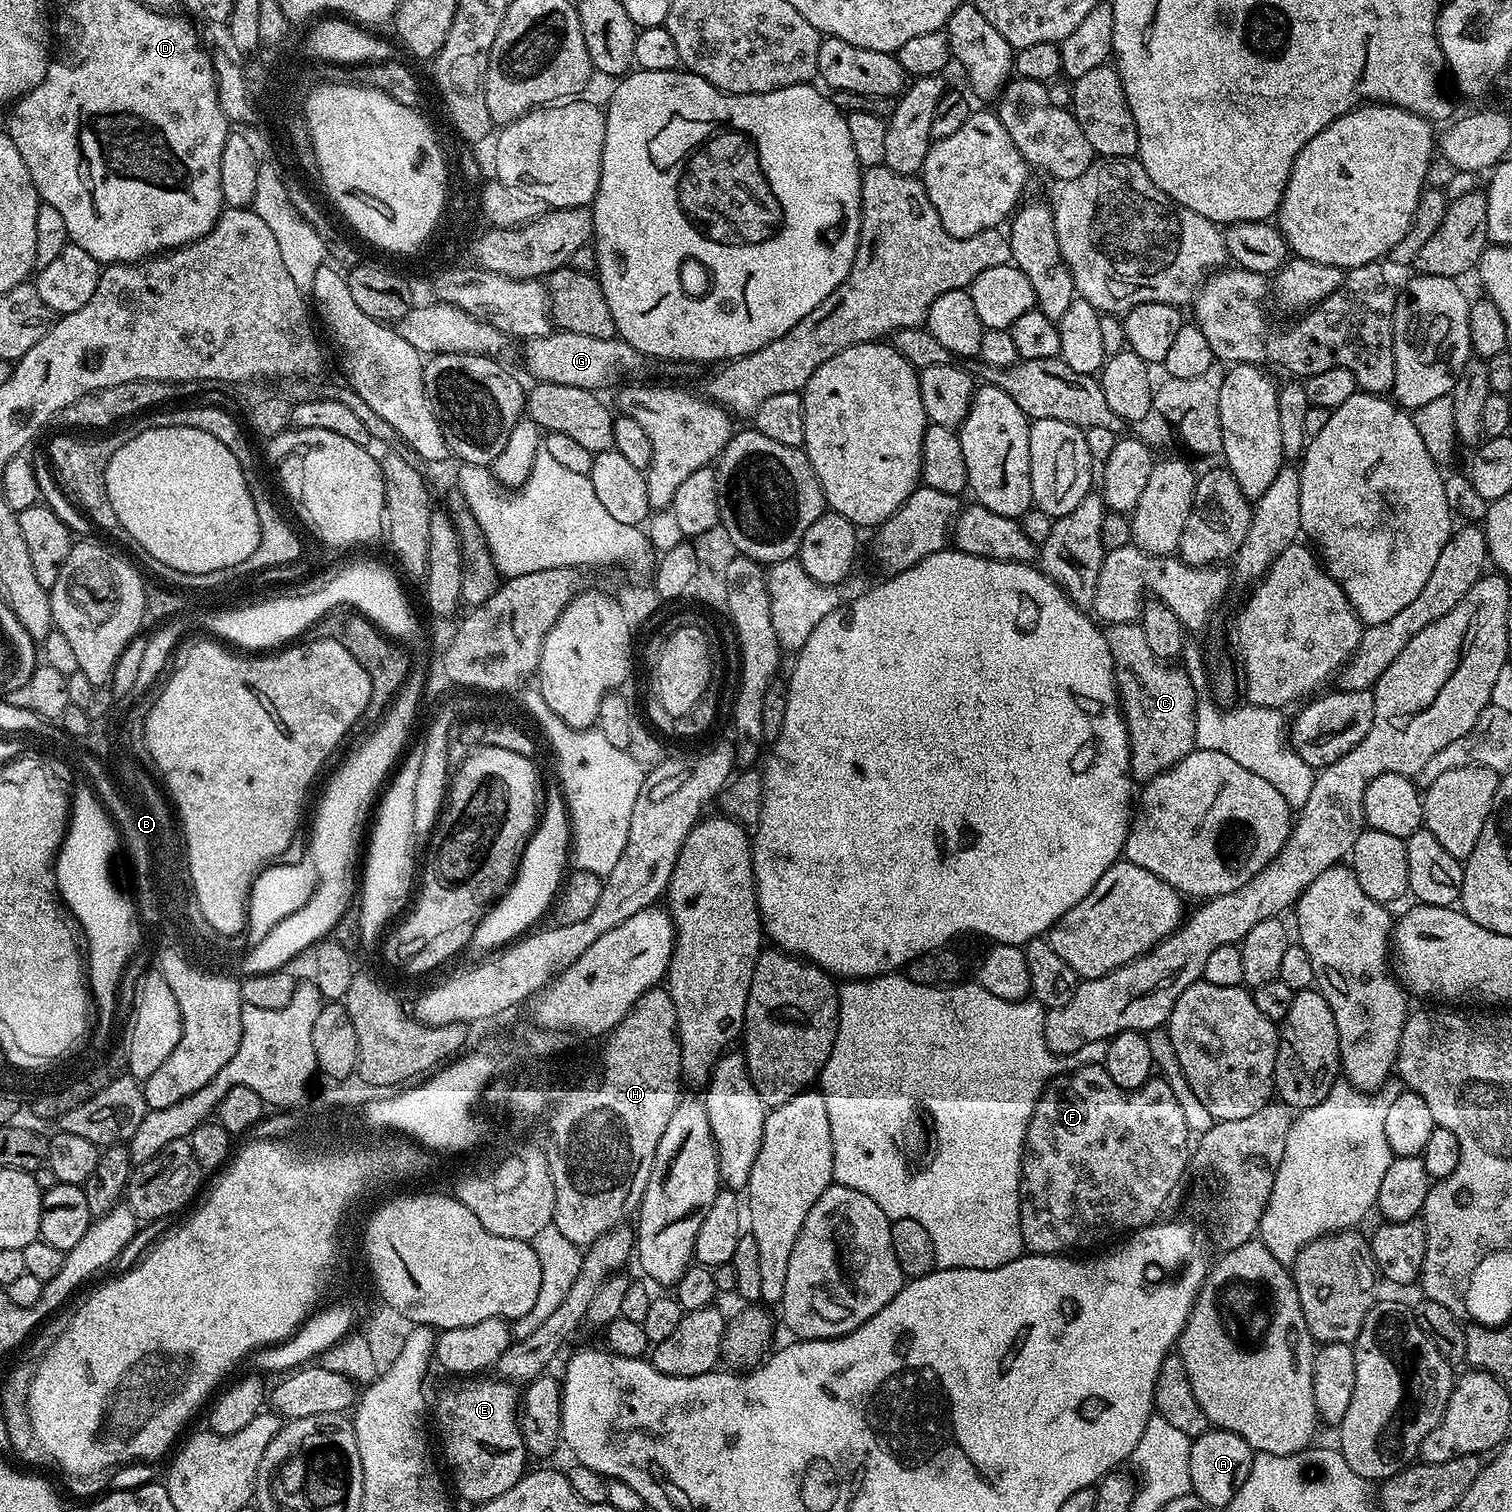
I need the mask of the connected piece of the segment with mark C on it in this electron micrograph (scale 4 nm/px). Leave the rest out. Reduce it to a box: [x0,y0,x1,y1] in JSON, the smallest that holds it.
[1106,623,1198,782]

